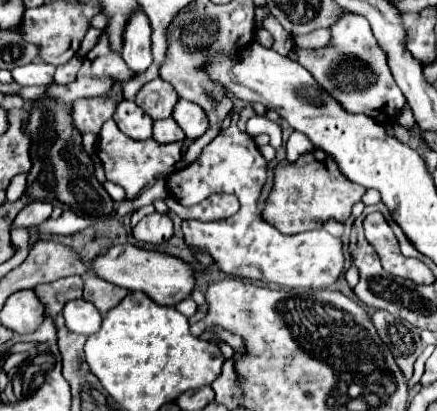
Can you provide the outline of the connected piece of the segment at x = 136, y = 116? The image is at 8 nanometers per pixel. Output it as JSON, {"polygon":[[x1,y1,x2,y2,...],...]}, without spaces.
{"polygon":[[121,101,119,109,115,111,113,121,131,139,149,139,151,137,153,119,147,117,147,113,143,113,143,109,139,109,133,101]]}

